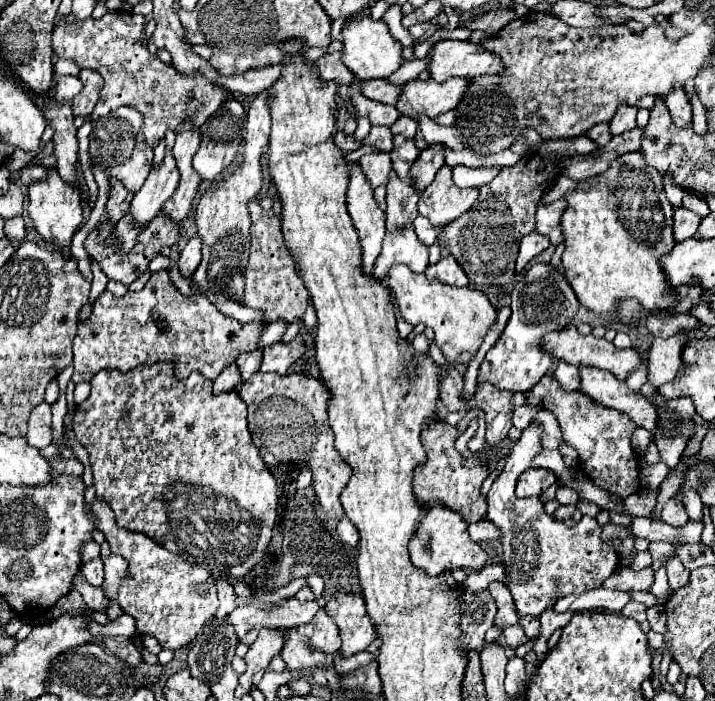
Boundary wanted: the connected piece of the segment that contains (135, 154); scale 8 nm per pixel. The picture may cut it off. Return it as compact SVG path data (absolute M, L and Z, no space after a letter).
M123 106L117 108L113 112L109 112L107 116L101 116L95 124L93 124L93 132L91 132L91 146L89 152L93 156L93 160L109 174L115 178L121 178L125 188L137 192L141 188L141 184L145 182L151 166L153 166L153 148L147 146L147 142L143 142L143 134L141 134L141 112Z

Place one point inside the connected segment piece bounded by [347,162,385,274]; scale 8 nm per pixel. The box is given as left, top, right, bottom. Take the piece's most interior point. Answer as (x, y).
(369, 219)

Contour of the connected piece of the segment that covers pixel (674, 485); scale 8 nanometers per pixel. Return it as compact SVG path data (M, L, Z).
M682 462L677 464L673 469L670 469L668 475L660 485L660 492L658 493L657 506L654 514L655 519L661 518L663 504L679 490L685 481L687 471L688 469Z

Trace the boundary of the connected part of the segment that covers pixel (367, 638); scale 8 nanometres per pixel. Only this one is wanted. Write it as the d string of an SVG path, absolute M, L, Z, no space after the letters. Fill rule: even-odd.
M337 590L327 600L325 612L335 620L339 628L339 636L343 640L339 652L343 656L363 652L377 638L377 630L367 614L363 596Z

